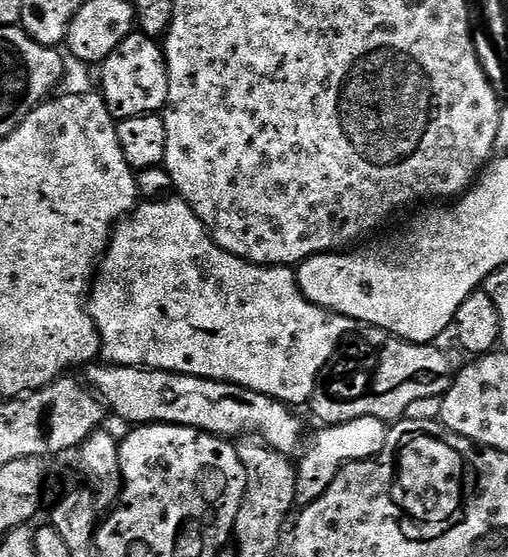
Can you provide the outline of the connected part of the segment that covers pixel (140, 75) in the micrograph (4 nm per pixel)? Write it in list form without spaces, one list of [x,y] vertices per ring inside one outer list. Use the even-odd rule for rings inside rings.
[[[139,30],[134,31],[105,59],[99,72],[99,92],[105,97],[114,120],[120,122],[136,116],[151,116],[164,109],[169,93],[169,75],[162,45],[154,37],[145,36]]]

